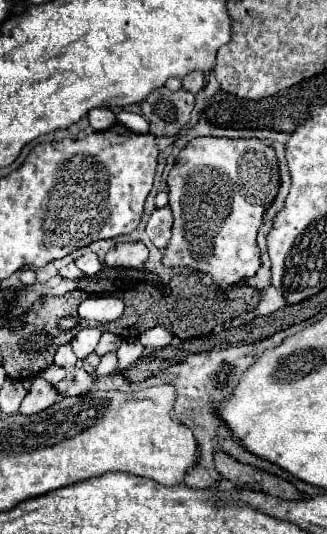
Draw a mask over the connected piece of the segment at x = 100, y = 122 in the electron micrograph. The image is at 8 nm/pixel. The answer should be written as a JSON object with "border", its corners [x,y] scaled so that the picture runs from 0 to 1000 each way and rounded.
{"border":[[[281,204],[269,212],[269,223],[287,245],[312,245],[312,242],[324,245],[336,234],[355,230],[355,215],[336,204]]]}

